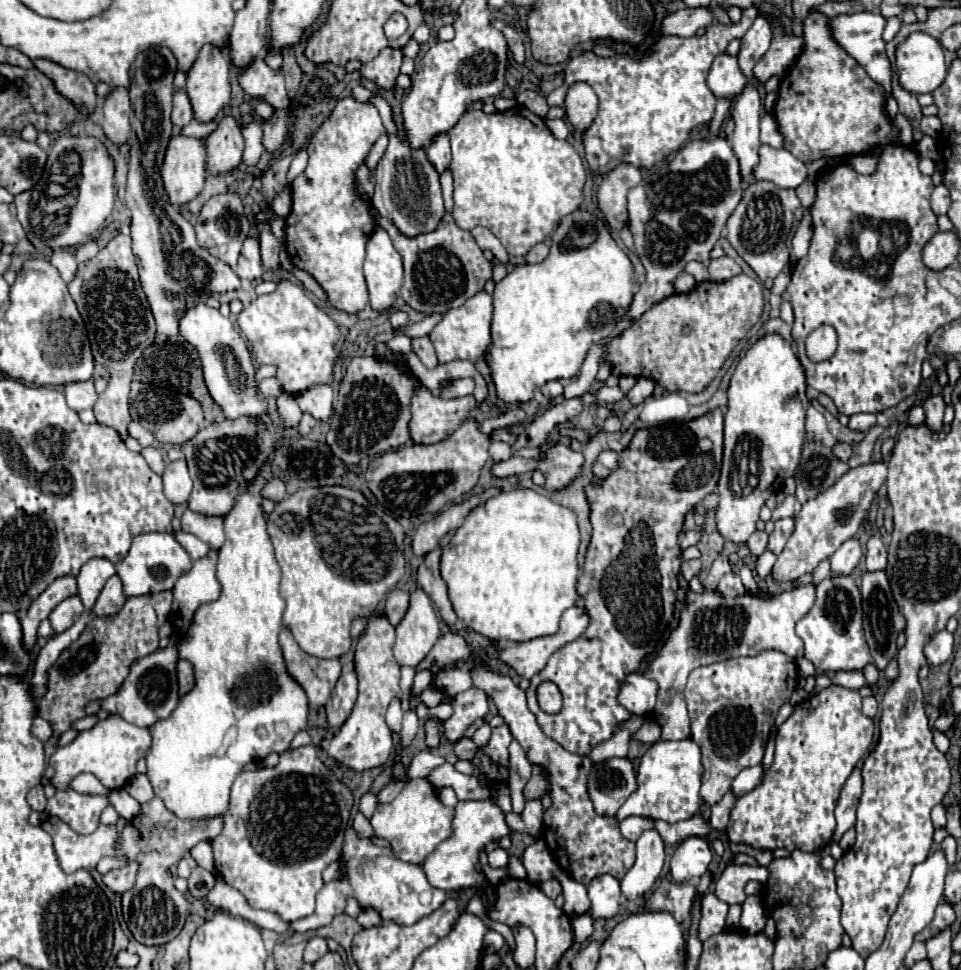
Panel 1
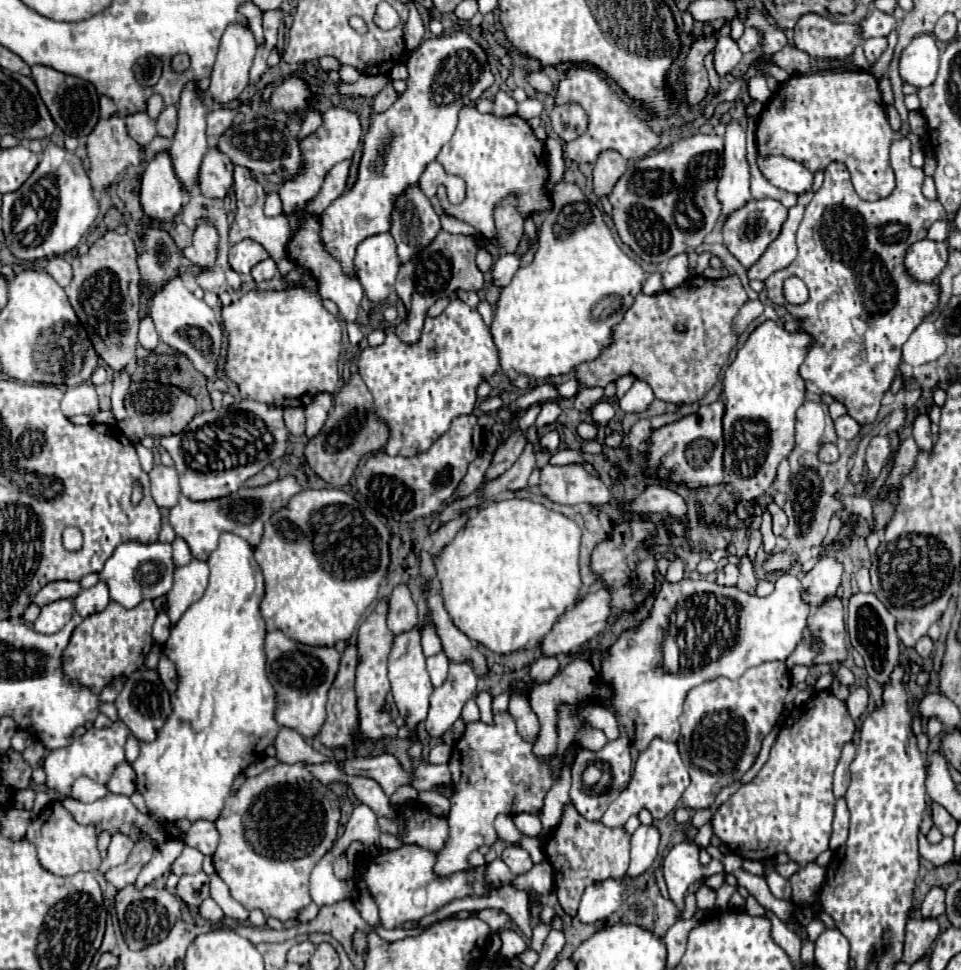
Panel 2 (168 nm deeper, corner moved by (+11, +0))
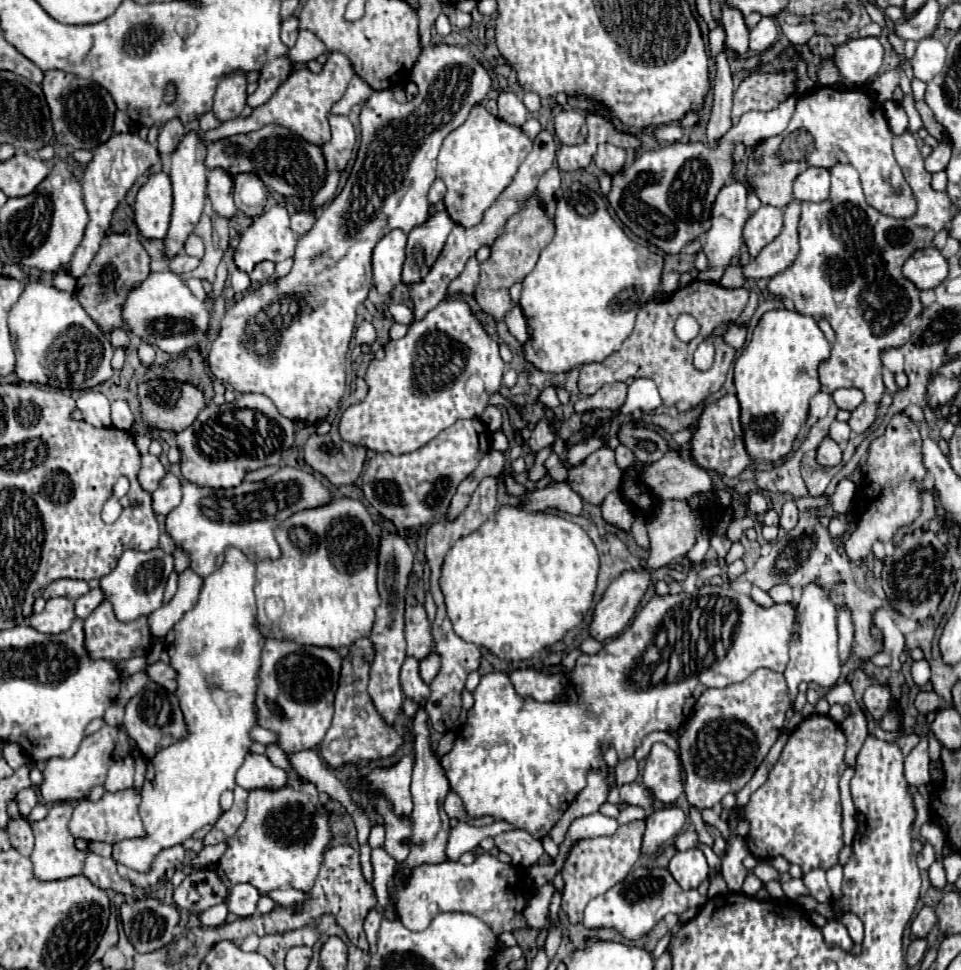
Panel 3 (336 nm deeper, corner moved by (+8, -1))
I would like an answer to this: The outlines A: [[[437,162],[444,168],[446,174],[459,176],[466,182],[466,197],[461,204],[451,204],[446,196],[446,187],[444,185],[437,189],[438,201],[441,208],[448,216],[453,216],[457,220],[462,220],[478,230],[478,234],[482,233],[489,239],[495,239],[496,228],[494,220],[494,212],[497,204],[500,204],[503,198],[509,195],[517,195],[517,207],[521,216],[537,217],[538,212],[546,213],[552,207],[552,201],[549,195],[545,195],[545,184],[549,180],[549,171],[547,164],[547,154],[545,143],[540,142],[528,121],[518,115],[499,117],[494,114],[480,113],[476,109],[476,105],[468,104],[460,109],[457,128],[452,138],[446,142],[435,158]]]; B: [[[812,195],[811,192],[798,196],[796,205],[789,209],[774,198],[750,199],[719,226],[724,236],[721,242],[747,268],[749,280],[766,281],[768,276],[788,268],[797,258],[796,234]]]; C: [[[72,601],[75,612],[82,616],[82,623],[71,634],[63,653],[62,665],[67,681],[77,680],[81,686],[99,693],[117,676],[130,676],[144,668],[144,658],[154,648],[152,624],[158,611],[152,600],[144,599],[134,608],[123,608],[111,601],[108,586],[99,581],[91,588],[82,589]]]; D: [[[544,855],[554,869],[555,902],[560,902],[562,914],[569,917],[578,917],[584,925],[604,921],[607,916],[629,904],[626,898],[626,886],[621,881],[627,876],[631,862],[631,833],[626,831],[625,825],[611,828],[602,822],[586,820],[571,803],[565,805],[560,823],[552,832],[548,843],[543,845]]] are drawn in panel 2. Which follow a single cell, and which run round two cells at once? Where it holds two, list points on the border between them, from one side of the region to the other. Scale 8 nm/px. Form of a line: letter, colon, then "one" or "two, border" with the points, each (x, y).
A: one
B: two, border (788, 209), (785, 220), (781, 224), (777, 235), (767, 245), (759, 258), (747, 268)
C: two, border (110, 600), (100, 611), (95, 611), (82, 619)
D: two, border (620, 880), (608, 878), (592, 883), (580, 896), (577, 916)

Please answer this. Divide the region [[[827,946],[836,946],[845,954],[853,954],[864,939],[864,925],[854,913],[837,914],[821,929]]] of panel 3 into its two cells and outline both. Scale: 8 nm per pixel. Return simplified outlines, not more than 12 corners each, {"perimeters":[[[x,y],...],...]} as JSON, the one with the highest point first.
{"perimeters":[[[854,913],[837,914],[855,946],[862,944],[864,925]],[[835,918],[821,931],[827,946],[836,946],[845,954],[856,946],[845,925]]]}

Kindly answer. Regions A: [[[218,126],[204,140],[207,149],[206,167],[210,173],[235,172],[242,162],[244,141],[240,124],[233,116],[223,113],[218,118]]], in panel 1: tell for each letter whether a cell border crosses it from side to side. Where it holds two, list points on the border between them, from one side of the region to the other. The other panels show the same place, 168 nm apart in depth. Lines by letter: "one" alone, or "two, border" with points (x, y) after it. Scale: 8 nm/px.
A: one

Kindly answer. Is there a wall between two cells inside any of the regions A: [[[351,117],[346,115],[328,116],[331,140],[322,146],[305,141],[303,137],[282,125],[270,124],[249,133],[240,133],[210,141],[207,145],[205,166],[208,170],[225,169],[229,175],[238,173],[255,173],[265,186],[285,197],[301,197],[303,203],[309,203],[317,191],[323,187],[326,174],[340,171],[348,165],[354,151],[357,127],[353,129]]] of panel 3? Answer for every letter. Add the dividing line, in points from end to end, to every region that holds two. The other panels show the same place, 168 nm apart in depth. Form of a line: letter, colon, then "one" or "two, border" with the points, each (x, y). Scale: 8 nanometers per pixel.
A: two, border (321, 146), (320, 151), (326, 173)

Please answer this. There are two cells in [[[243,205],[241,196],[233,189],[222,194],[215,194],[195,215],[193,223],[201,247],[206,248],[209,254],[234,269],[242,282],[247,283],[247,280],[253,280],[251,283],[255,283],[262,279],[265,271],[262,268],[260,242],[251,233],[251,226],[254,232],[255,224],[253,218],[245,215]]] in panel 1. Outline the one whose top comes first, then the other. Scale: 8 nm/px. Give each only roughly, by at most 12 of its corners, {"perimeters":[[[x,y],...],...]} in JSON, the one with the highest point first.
{"perimeters":[[[211,196],[193,220],[199,245],[236,268],[253,234],[241,196]],[[243,241],[234,270],[244,283],[262,279],[260,242]]]}

